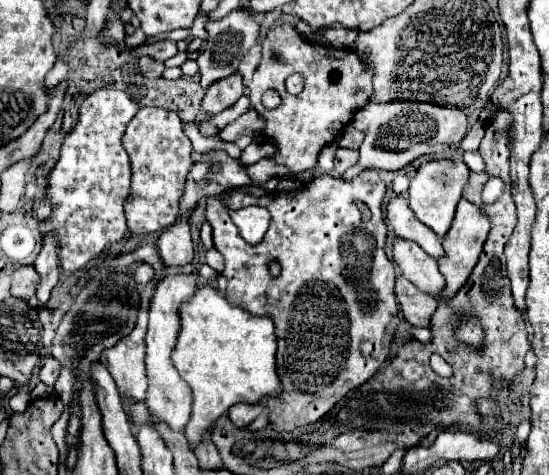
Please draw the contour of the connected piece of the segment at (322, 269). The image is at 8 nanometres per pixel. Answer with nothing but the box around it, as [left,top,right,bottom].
[207,171,399,433]

